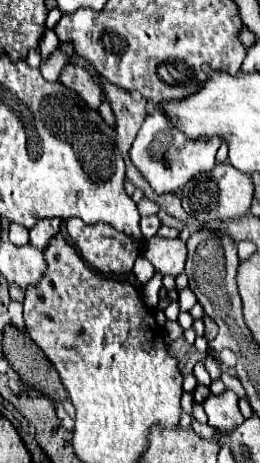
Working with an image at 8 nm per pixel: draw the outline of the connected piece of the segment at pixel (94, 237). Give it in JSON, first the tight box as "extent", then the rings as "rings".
{"extent":[65,218,141,276],"rings":[[[79,218],[67,220],[65,226],[67,226],[67,232],[69,232],[73,244],[79,248],[83,260],[91,268],[95,268],[103,274],[115,274],[115,276],[123,276],[133,270],[133,264],[135,264],[137,256],[141,254],[141,246],[131,236],[127,236],[107,224],[85,224]]]}

